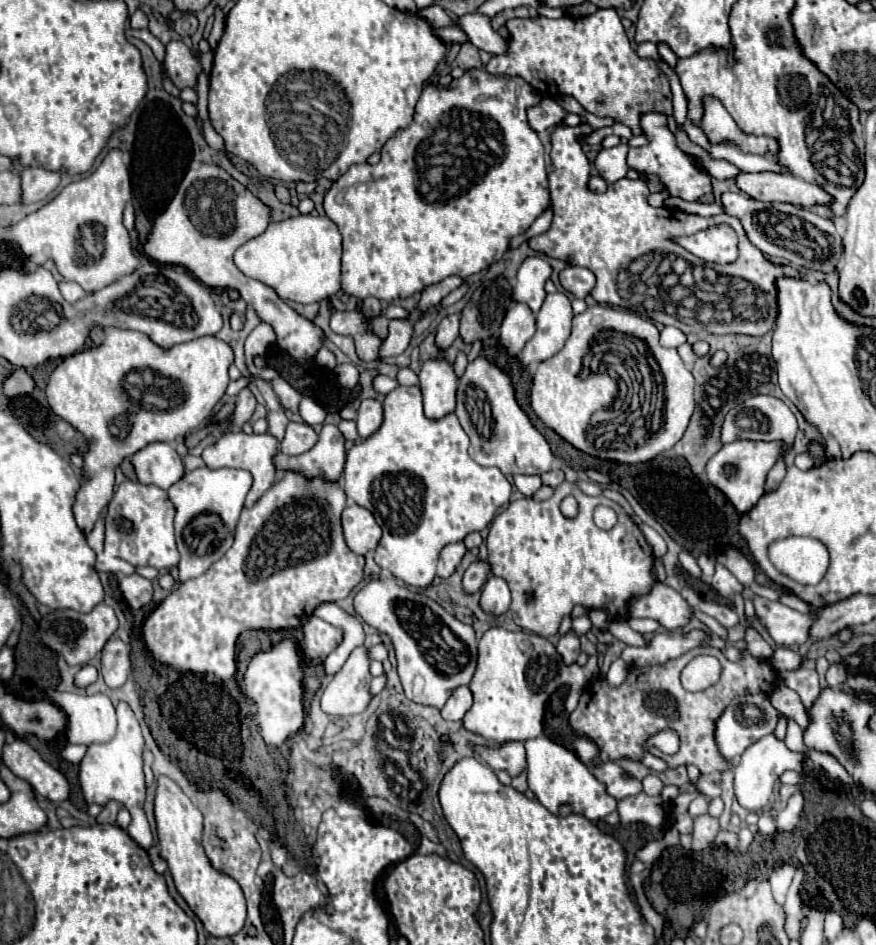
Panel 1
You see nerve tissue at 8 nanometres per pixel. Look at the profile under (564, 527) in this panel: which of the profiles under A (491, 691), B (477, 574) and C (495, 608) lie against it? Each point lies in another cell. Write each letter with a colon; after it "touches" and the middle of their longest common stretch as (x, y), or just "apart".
A: touches (534, 632)
B: touches (490, 566)
C: touches (507, 586)

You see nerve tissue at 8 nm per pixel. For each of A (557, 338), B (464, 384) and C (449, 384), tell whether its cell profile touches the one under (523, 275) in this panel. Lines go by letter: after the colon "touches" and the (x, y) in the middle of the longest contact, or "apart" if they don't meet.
A: touches (542, 304)
B: apart
C: apart

